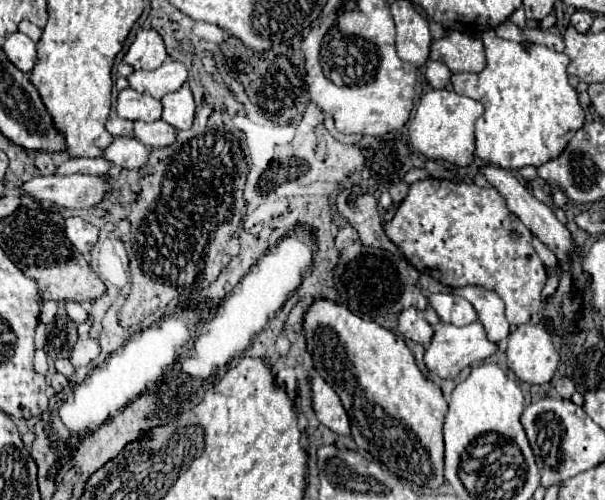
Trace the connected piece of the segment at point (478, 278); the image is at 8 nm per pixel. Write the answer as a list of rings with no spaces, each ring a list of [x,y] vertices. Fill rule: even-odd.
[[[438,178],[418,180],[384,230],[418,272],[426,272],[452,288],[482,286],[494,290],[506,302],[510,326],[530,322],[542,310],[540,294],[548,276],[532,246],[532,232],[518,218],[512,218],[504,198],[494,188]],[[510,230],[518,230],[520,240],[510,240]]]

